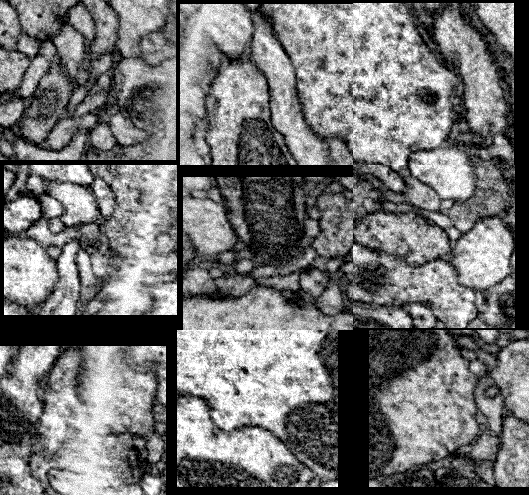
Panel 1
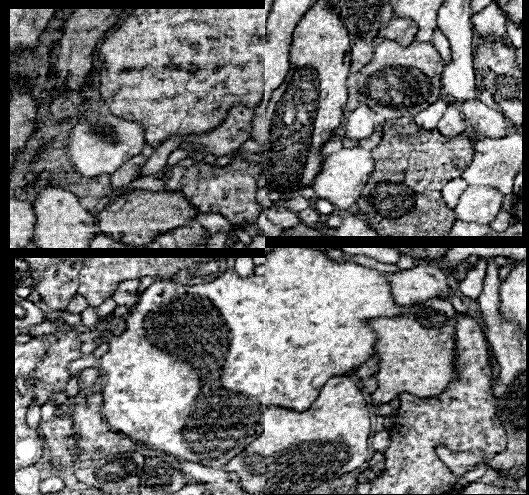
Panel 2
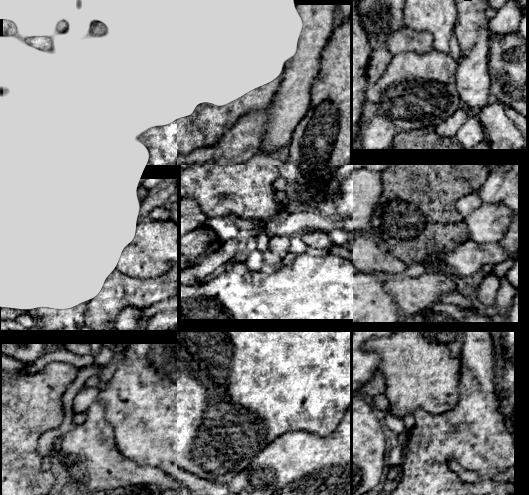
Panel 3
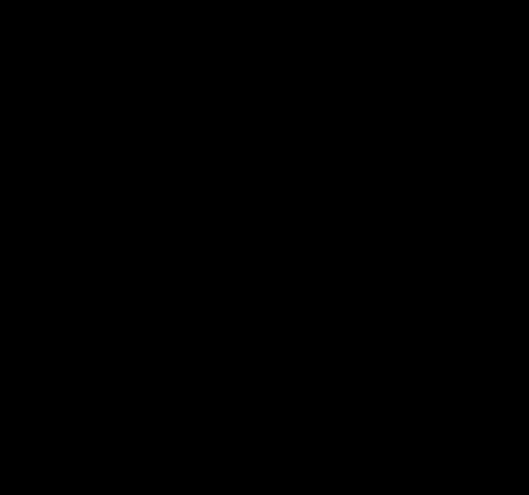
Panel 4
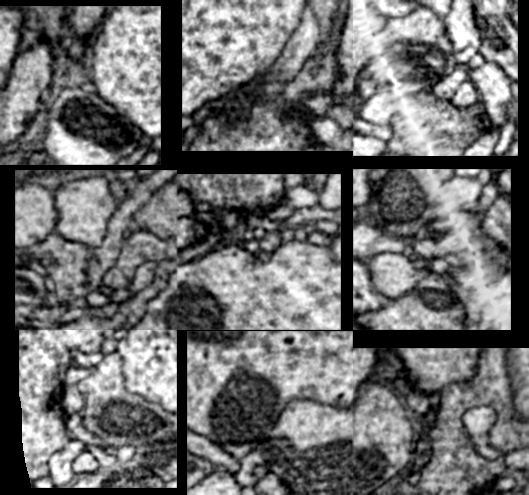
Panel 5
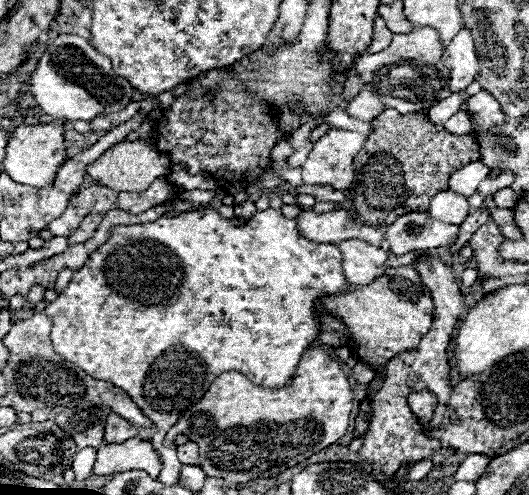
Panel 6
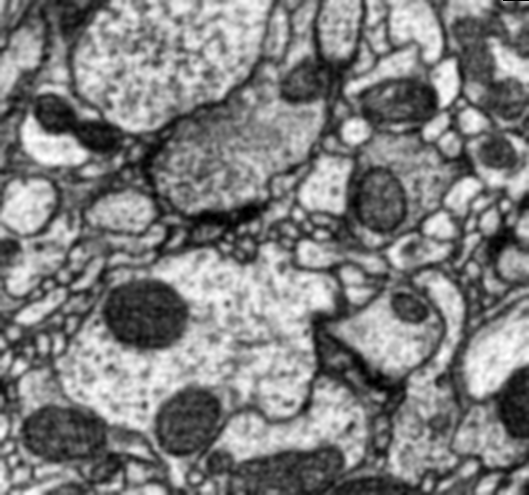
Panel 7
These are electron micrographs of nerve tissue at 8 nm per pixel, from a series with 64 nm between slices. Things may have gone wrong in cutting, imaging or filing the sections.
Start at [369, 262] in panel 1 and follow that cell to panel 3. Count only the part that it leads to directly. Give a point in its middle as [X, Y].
[113, 292]

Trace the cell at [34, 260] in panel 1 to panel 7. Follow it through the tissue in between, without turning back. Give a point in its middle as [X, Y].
[528, 330]

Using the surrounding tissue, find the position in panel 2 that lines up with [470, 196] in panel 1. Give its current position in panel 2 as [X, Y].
[84, 170]

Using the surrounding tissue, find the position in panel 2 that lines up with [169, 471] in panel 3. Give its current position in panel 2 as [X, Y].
[155, 442]

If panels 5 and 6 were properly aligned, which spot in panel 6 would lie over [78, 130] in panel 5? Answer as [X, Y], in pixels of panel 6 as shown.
[73, 78]

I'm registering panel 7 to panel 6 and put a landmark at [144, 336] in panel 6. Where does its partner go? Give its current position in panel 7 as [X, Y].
[157, 378]

